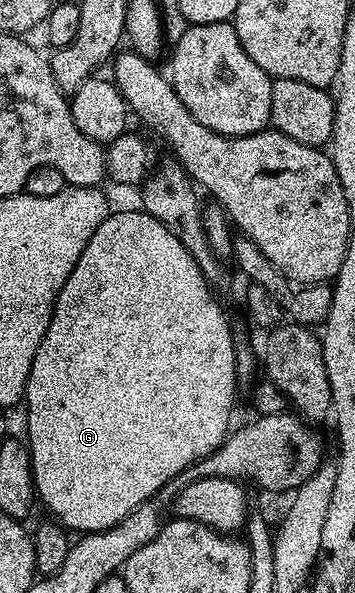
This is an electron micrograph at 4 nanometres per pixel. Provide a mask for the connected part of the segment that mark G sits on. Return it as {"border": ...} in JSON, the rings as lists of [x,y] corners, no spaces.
{"border":[[[135,208],[135,210],[122,210],[119,214],[111,212],[107,214],[106,219],[100,224],[100,228],[96,228],[96,232],[92,232],[92,240],[88,240],[88,248],[84,248],[84,252],[80,252],[80,260],[76,260],[76,268],[72,268],[72,276],[68,276],[68,280],[64,280],[64,288],[60,288],[60,292],[56,296],[56,304],[50,317],[48,332],[44,332],[44,340],[40,340],[40,348],[36,348],[36,360],[32,360],[32,372],[28,372],[28,384],[24,395],[24,407],[26,406],[26,434],[24,433],[24,438],[30,448],[30,467],[34,473],[36,498],[41,505],[43,502],[50,509],[49,517],[57,522],[59,526],[70,532],[78,530],[77,533],[79,535],[112,528],[117,522],[124,520],[124,516],[128,516],[128,512],[132,512],[140,504],[144,504],[148,499],[153,498],[158,490],[164,488],[176,475],[182,474],[192,463],[208,457],[217,446],[221,446],[226,441],[226,435],[232,426],[230,413],[234,410],[236,338],[234,338],[233,332],[230,331],[230,322],[226,319],[226,314],[222,311],[221,304],[214,299],[214,294],[215,291],[204,280],[196,260],[192,260],[188,248],[184,248],[184,244],[180,244],[180,240],[176,240],[176,236],[172,236],[172,232],[168,232],[168,228],[164,228],[164,224],[160,224],[160,220],[156,220],[151,214],[147,214],[145,210]]]}

